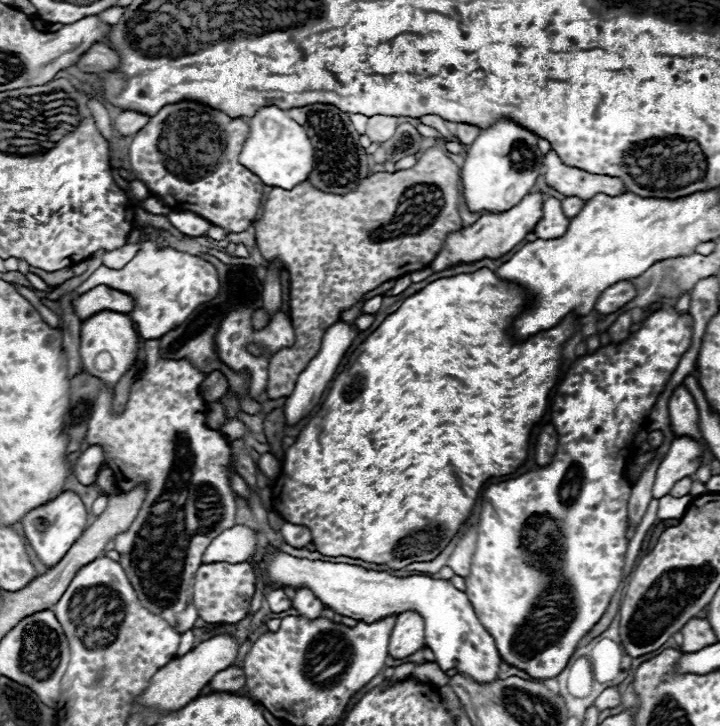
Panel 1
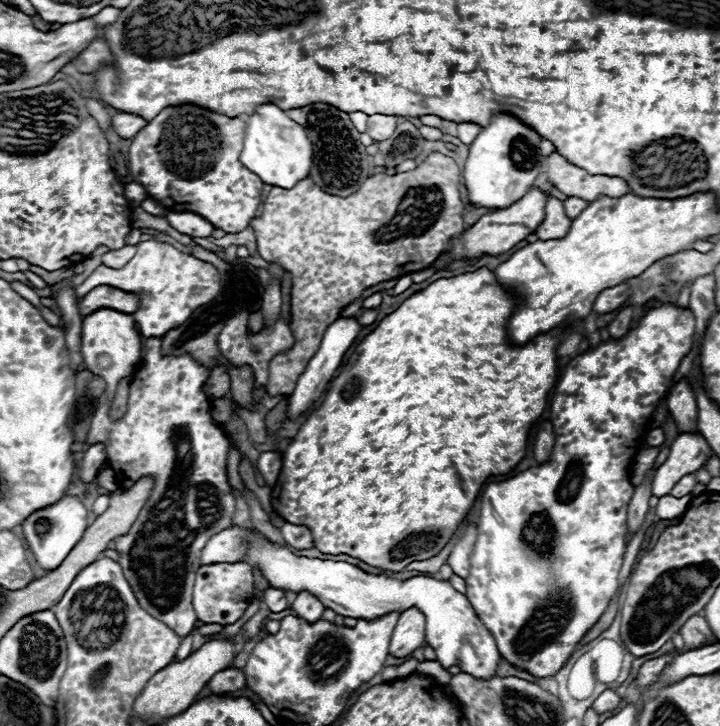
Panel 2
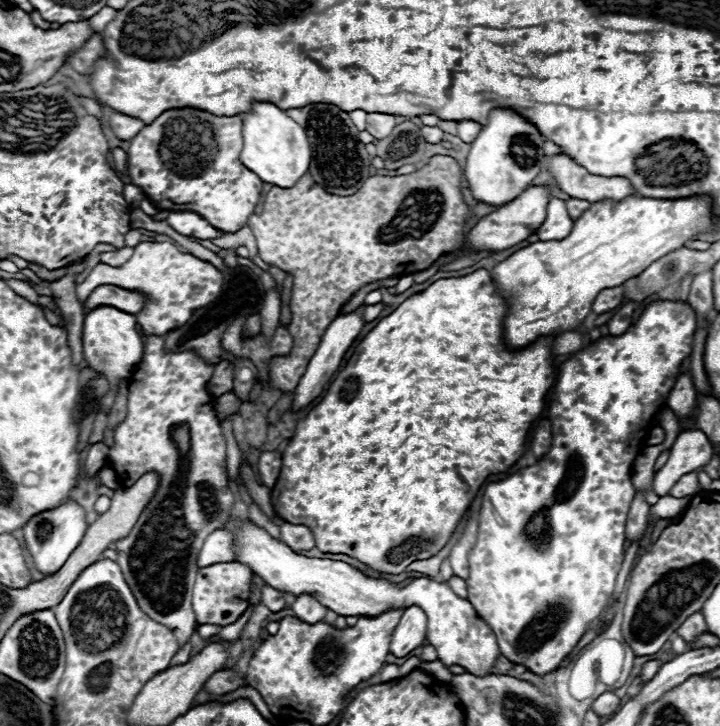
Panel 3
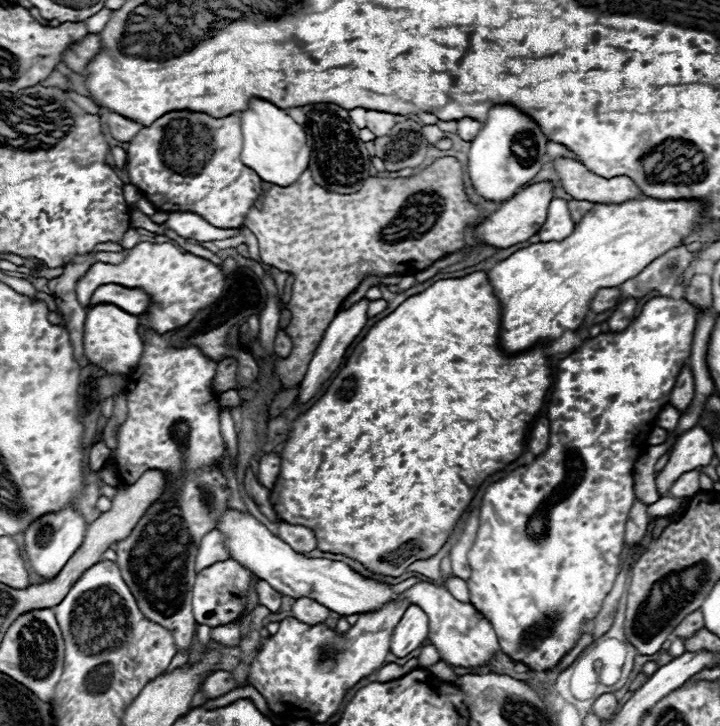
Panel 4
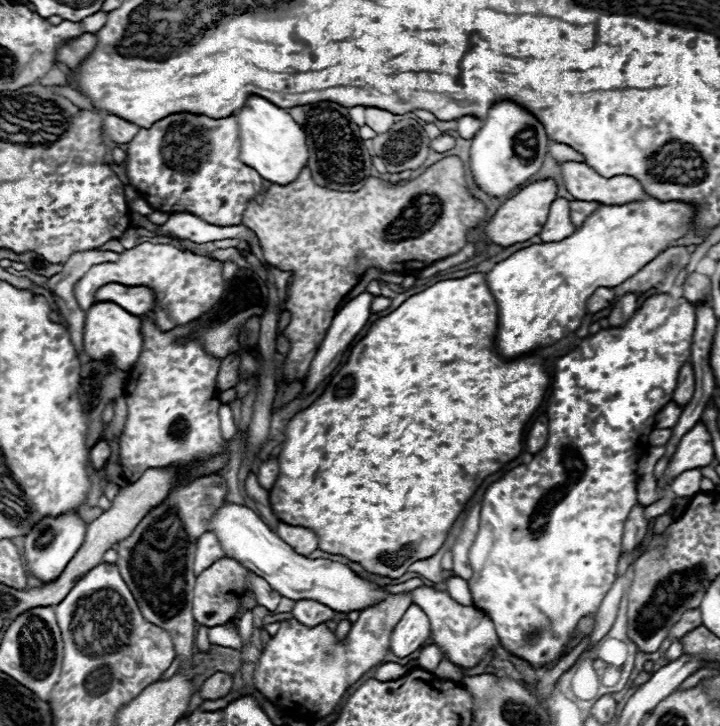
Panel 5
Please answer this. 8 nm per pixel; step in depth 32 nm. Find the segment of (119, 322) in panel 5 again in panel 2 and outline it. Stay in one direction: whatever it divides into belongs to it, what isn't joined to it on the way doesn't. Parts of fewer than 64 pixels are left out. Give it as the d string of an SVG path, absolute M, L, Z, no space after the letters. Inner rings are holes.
M104 308L104 310L92 312L82 322L82 346L80 346L80 354L82 354L84 366L92 374L104 378L104 382L108 384L108 394L110 396L114 396L116 384L124 376L128 376L134 370L134 366L138 364L138 360L140 360L140 348L142 348L142 336L136 330L136 322L134 322L132 314L124 314L124 312L118 312L118 310ZM102 354L108 354L108 358L110 358L110 364L106 368L98 366L98 358Z

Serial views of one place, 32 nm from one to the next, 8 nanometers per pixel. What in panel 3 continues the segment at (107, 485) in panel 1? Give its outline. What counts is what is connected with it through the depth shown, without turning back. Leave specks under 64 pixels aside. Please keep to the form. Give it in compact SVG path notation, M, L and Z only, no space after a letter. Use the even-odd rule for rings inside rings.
M102 468L102 470L98 472L98 480L100 480L102 486L106 486L106 488L110 488L110 490L118 490L118 488L120 488L120 484L118 484L118 480L116 480L116 472L114 472L112 468Z

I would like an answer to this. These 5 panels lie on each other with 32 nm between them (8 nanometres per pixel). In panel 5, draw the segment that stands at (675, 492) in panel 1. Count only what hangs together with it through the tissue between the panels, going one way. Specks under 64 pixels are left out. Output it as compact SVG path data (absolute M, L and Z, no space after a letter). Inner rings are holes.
M686 470L684 474L680 474L672 484L670 484L670 490L678 496L678 498L690 498L694 494L700 492L700 470Z

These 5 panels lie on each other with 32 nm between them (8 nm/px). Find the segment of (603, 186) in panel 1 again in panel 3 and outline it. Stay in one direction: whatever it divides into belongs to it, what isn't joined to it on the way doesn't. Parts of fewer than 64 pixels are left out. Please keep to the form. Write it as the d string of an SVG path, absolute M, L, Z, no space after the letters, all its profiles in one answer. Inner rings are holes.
M562 154L550 156L548 170L552 178L556 180L558 188L572 198L584 198L588 202L598 202L602 198L622 200L630 194L632 196L636 194L636 190L626 178L620 178L620 176L606 178L606 176L590 174L588 170L574 164L570 158Z

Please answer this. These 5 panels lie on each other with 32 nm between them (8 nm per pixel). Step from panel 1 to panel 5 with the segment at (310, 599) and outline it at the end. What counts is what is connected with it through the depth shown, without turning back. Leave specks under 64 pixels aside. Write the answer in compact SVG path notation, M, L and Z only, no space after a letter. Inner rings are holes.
M296 600L292 614L298 622L302 622L306 626L316 626L316 624L330 620L334 616L334 610L320 602L314 602L314 600Z

